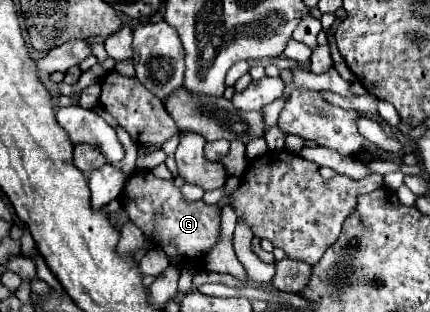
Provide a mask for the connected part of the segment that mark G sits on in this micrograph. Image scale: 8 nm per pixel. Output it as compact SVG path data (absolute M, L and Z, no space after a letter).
M134 172L126 188L122 192L124 210L130 220L152 238L154 244L164 246L168 242L176 244L180 254L190 260L198 262L206 256L206 252L216 244L220 234L220 212L216 206L208 206L200 202L184 202L180 190L174 186L172 180L160 180L152 172Z

